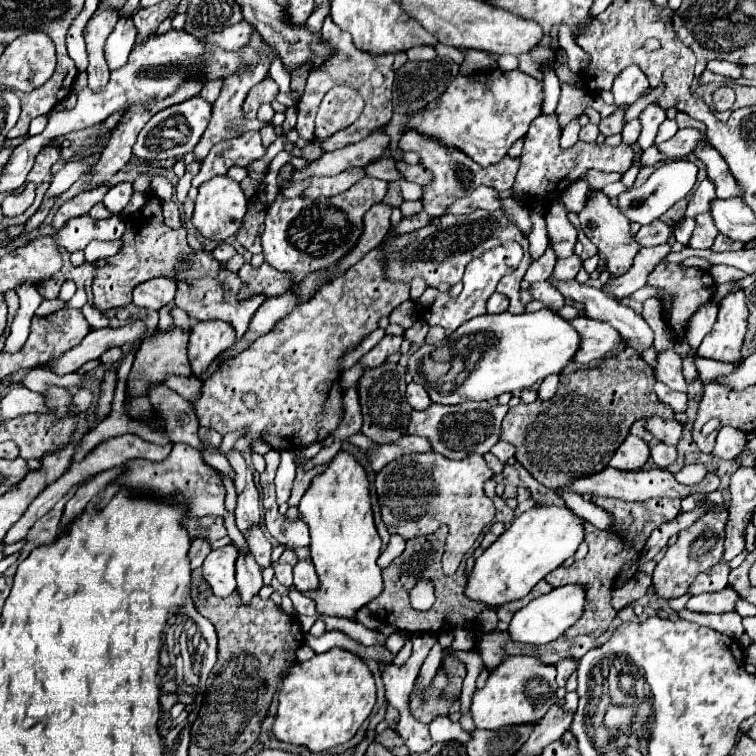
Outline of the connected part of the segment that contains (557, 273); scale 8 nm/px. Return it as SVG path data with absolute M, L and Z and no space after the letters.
M572 254L568 258L562 258L554 266L554 278L558 278L558 280L574 280L580 266L582 266L582 260L576 254Z

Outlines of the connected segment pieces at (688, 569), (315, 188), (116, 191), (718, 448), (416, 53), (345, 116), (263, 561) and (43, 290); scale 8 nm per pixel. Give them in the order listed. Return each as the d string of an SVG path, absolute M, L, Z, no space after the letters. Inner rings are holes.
M702 498L698 502L698 506L708 508L706 514L702 514L692 526L684 528L678 532L678 542L674 546L668 546L664 558L656 564L654 570L654 586L656 586L656 596L670 600L670 598L678 598L684 596L690 588L690 582L704 570L712 568L714 564L718 564L718 556L722 556L722 548L724 548L724 540L722 540L722 528L726 524L726 510L710 504L706 498Z
M350 168L338 176L332 178L312 178L310 184L304 188L304 192L300 194L302 198L318 198L318 196L336 196L346 192L350 186L354 186L358 180L362 180L366 176L366 172L360 168Z
M118 184L118 186L110 188L110 192L104 196L102 204L110 210L110 214L118 214L126 208L132 194L134 194L134 190L132 190L130 184Z
M722 428L718 432L716 444L712 448L712 456L732 460L734 454L740 452L740 448L742 448L742 432L738 432L734 428Z
M415 46L406 51L409 60L414 61L432 61L437 57L437 54L431 46Z
M334 86L324 100L320 102L318 114L316 114L316 138L310 142L308 148L302 148L302 158L306 162L318 160L324 150L322 142L330 138L332 134L348 128L364 110L362 96L350 88L350 86Z
M254 524L246 534L244 534L246 542L248 542L248 548L250 552L254 554L256 562L264 568L264 566L270 566L270 554L272 554L272 544L270 540L264 536L262 528L258 524Z
M60 271L50 278L46 278L39 282L37 285L37 290L43 299L55 299L58 297L60 288L65 280L66 277Z

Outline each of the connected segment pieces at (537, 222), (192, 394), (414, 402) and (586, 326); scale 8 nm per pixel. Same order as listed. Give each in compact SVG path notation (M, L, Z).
M530 212L532 216L532 232L528 236L530 242L530 258L538 260L546 248L548 248L548 236L546 236L546 222L544 222L544 212Z
M170 375L164 383L190 403L200 397L202 381L193 375L190 377Z
M410 382L408 388L406 388L406 400L408 404L414 408L414 410L426 410L432 402L428 398L428 392L424 386L416 384L416 382Z
M578 316L578 318L570 320L570 324L580 336L578 350L572 358L578 364L592 364L592 362L608 356L614 348L620 346L618 332L614 332L614 328L610 328L610 324L606 324L606 322Z

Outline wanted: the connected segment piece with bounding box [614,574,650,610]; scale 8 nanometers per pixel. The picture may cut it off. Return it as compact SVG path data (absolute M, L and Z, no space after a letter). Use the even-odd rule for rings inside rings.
M636 574L634 580L630 580L626 586L614 588L614 608L622 610L624 606L634 604L648 592L648 586L650 586L650 578L644 574Z

